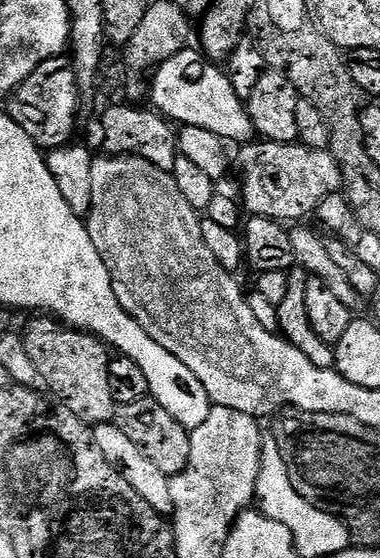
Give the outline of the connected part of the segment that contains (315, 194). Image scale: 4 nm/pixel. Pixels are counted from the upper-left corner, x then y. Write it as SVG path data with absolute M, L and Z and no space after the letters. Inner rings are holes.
M270 140L249 142L242 148L245 148L241 152L243 204L254 216L266 216L282 222L301 222L304 216L312 217L316 213L323 198L342 191L341 165L332 151L308 148L300 142L280 144Z

